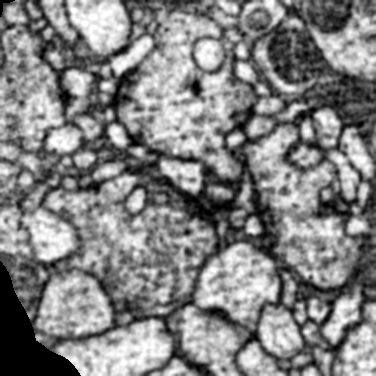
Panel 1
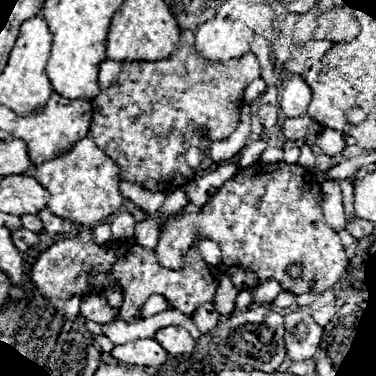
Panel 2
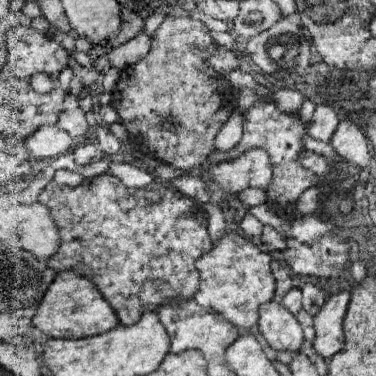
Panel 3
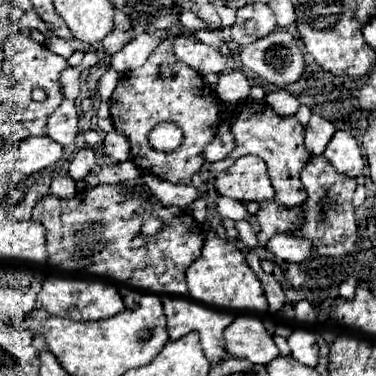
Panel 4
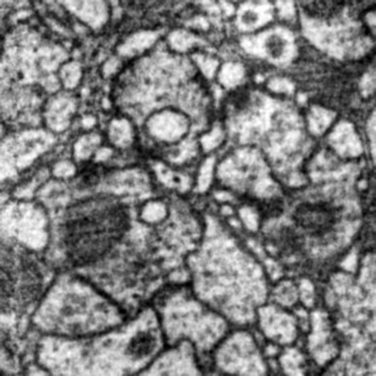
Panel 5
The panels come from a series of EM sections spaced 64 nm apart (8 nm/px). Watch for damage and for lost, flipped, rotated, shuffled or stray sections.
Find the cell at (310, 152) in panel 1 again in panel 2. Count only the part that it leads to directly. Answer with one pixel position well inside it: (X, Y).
(155, 304)

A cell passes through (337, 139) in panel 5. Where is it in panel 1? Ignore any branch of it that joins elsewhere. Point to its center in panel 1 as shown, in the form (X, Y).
(352, 144)

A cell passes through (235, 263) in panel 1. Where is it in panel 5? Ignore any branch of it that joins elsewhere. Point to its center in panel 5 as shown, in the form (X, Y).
(230, 281)

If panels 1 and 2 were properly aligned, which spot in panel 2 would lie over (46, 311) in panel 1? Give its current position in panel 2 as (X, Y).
(153, 3)

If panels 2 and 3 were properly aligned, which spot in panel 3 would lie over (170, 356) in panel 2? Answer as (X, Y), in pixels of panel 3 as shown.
(342, 119)

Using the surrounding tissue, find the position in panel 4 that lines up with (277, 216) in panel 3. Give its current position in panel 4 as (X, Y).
(274, 229)

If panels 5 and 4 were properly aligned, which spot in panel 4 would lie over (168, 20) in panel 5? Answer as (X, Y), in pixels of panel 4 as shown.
(166, 26)

